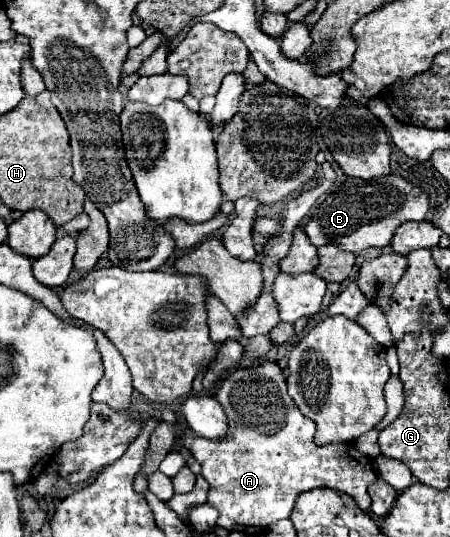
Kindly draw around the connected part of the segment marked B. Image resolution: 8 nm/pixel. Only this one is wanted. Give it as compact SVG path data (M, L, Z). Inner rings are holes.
M387 175L383 179L355 179L355 177L347 177L347 181L343 185L339 185L333 193L327 195L327 199L317 207L317 211L311 215L311 219L305 225L305 233L309 237L309 241L315 247L321 245L335 245L343 251L351 251L355 255L359 255L363 249L375 247L375 249L383 249L389 245L395 229L405 223L405 221L423 221L425 215L429 211L429 197L425 191L421 191L417 185L407 183L403 177L399 175Z

